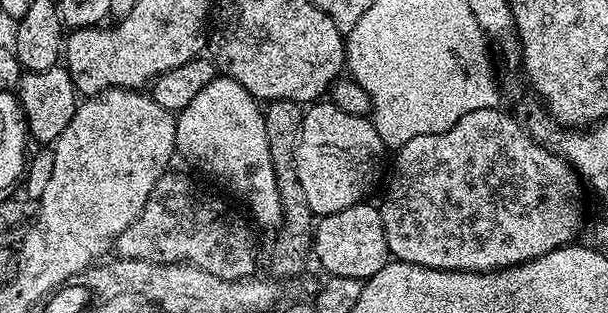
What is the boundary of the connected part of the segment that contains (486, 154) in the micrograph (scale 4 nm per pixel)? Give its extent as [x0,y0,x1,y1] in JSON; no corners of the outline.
[379,107,585,263]

